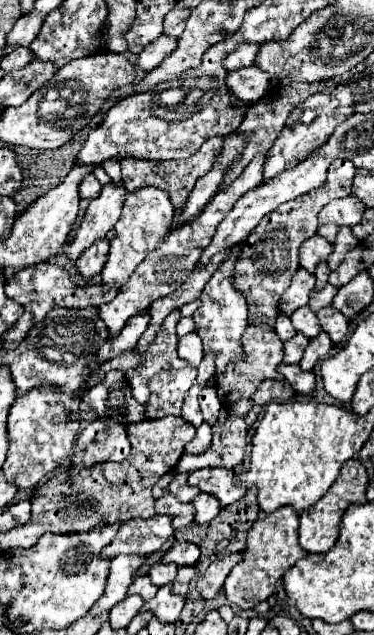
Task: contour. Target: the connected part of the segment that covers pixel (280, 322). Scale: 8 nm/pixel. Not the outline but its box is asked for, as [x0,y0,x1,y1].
[274,313,296,341]

